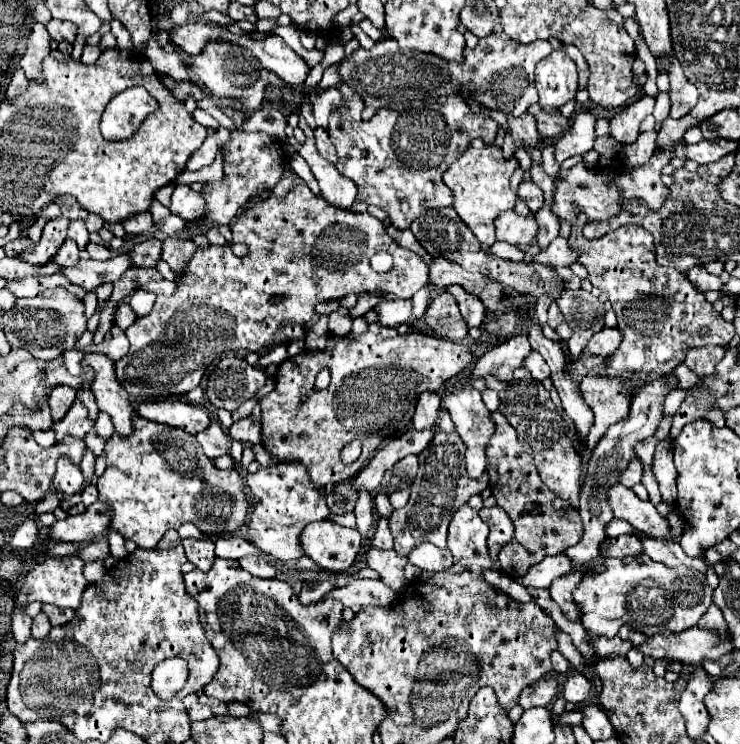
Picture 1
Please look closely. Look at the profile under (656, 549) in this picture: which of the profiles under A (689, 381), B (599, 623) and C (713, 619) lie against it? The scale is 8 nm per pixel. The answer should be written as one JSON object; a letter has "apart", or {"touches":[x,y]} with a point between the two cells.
{"A":"apart","B":{"touches":[666,564]},"C":"apart"}

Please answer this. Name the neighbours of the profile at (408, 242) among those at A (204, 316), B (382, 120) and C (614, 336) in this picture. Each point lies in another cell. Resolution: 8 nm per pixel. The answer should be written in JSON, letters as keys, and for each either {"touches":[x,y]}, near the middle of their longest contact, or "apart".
{"A":{"touches":[405,247]},"B":{"touches":[399,227]},"C":"apart"}

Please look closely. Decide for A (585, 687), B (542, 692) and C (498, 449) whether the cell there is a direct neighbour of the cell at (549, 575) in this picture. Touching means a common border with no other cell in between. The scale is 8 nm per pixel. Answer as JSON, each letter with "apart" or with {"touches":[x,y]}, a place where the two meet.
{"A":"apart","B":"apart","C":{"touches":[539,561]}}

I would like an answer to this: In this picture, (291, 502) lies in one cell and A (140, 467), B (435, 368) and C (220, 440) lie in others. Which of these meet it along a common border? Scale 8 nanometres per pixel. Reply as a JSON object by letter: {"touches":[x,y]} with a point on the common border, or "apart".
{"A":{"touches":[247,489]},"B":{"touches":[305,470]},"C":"apart"}

